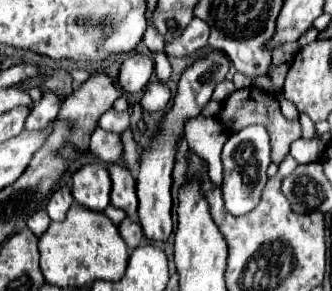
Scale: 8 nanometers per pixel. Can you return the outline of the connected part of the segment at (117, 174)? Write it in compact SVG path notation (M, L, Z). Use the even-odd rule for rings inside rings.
M108 164L110 180L112 180L112 192L110 192L110 204L116 208L122 208L128 212L130 218L136 216L136 180L132 174L118 164Z

